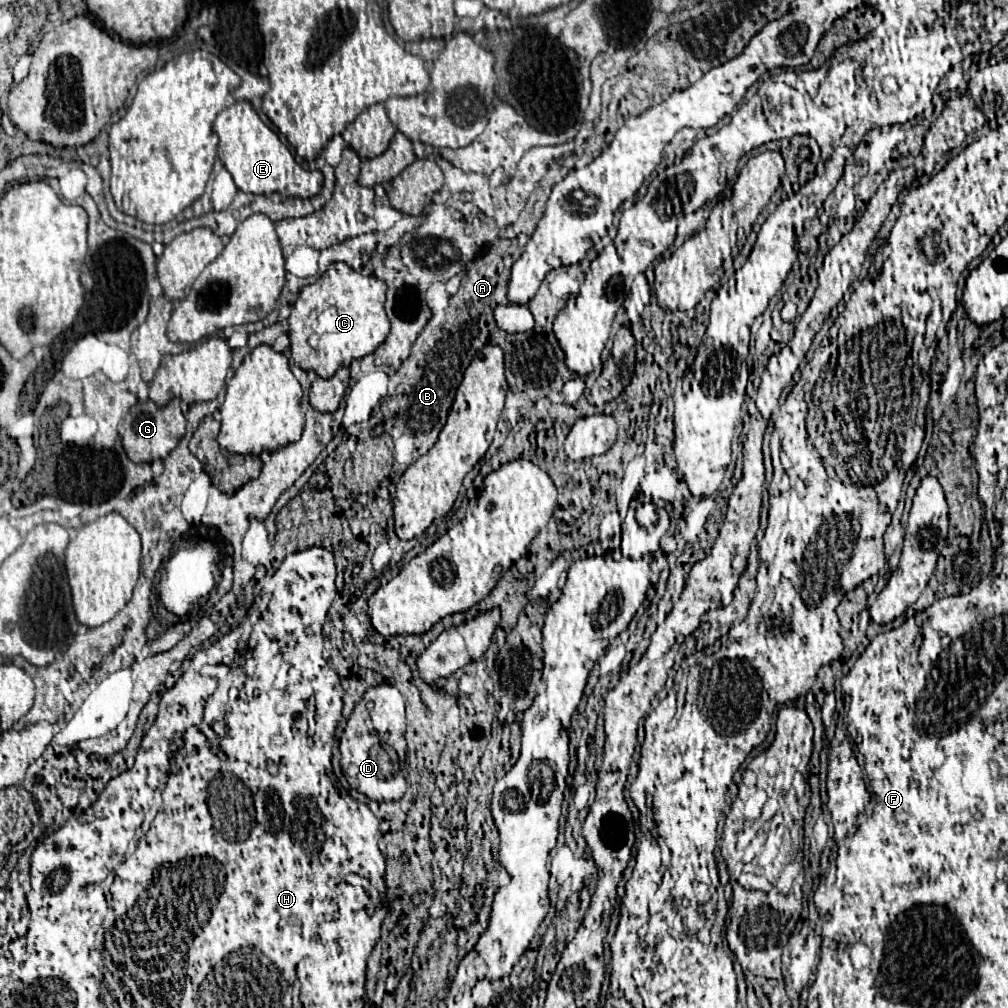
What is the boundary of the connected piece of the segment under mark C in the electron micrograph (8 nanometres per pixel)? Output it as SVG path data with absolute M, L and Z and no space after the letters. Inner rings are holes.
M332 263L312 285L302 287L288 317L292 359L304 371L316 371L320 377L332 377L352 359L372 353L390 333L390 321L384 313L386 283L374 274L364 275L346 263Z

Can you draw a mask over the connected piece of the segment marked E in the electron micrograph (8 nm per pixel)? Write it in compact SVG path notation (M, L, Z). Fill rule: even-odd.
M238 101L226 107L214 123L214 131L220 137L218 153L224 167L234 177L234 183L244 193L284 193L294 197L314 197L322 189L322 173L306 171L298 165L290 149L278 139L278 135L262 123L250 101Z

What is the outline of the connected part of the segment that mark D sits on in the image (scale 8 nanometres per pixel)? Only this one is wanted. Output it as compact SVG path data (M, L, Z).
M378 685L364 693L362 701L354 707L348 725L340 739L342 753L342 773L352 789L364 793L374 801L398 801L406 791L406 781L402 777L396 747L404 745L406 717L404 717L404 697L392 685Z

